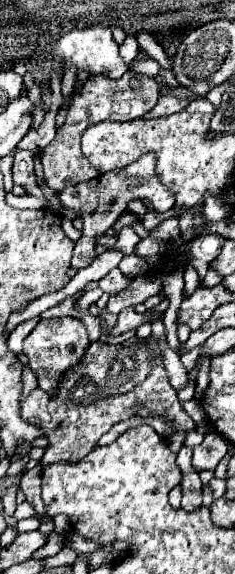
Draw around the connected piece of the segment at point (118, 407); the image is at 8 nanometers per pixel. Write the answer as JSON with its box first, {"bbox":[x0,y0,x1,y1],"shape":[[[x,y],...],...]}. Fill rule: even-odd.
{"bbox":[20,338,196,466],"shape":[[[130,338],[122,344],[90,344],[82,364],[66,372],[58,398],[50,400],[40,388],[36,388],[22,398],[20,414],[24,422],[40,426],[50,440],[50,448],[46,448],[40,466],[54,462],[80,462],[88,452],[92,452],[102,434],[132,416],[166,416],[174,422],[176,430],[190,432],[196,428],[192,418],[182,410],[176,390],[168,384],[162,354],[154,338]]]}

